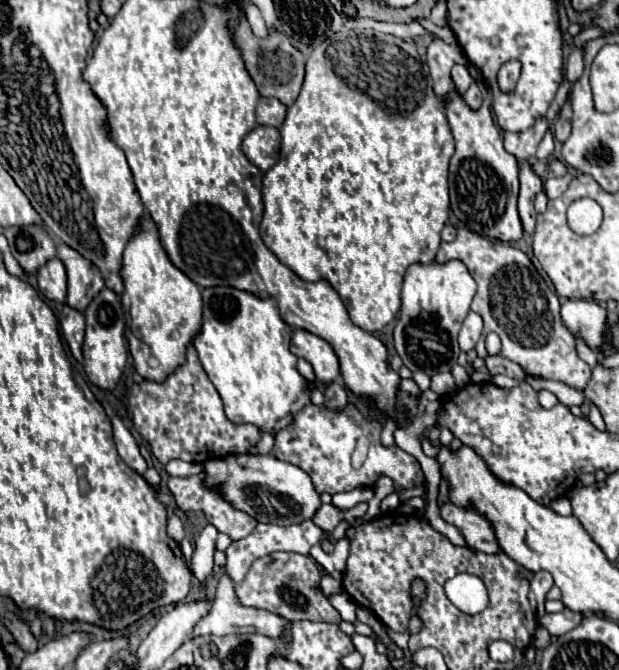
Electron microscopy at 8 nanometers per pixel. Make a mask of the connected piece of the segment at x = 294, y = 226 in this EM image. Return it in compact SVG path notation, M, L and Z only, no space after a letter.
M343 30L333 40L325 40L319 44L311 56L307 58L307 74L303 88L293 102L291 108L287 108L287 118L281 126L281 154L277 164L265 172L263 178L263 222L261 222L261 238L267 244L267 248L283 262L287 264L301 280L317 282L327 280L333 290L341 296L349 318L355 326L377 332L383 326L387 326L401 308L401 284L407 268L411 264L433 264L435 254L441 244L441 230L449 218L449 158L455 150L455 142L449 130L447 116L443 112L441 102L435 98L431 90L431 78L427 64L419 58L417 48L383 32L375 30Z

